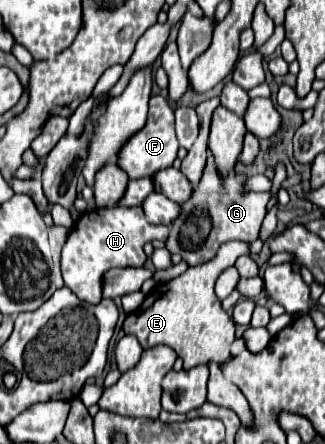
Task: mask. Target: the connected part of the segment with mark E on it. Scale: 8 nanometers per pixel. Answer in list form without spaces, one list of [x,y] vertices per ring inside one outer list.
[[[231,240],[221,244],[213,260],[189,268],[185,274],[173,278],[171,282],[157,284],[153,294],[149,294],[145,302],[123,322],[125,334],[133,332],[137,340],[143,344],[143,348],[167,344],[177,352],[177,356],[183,358],[185,368],[207,364],[209,366],[207,402],[233,410],[239,416],[241,426],[245,428],[253,428],[253,412],[245,396],[223,376],[223,364],[231,358],[229,346],[235,340],[235,322],[221,308],[221,302],[217,300],[213,286],[217,276],[227,266],[233,266],[239,256],[249,254],[249,246],[251,246],[249,242],[241,242],[241,240]]]

